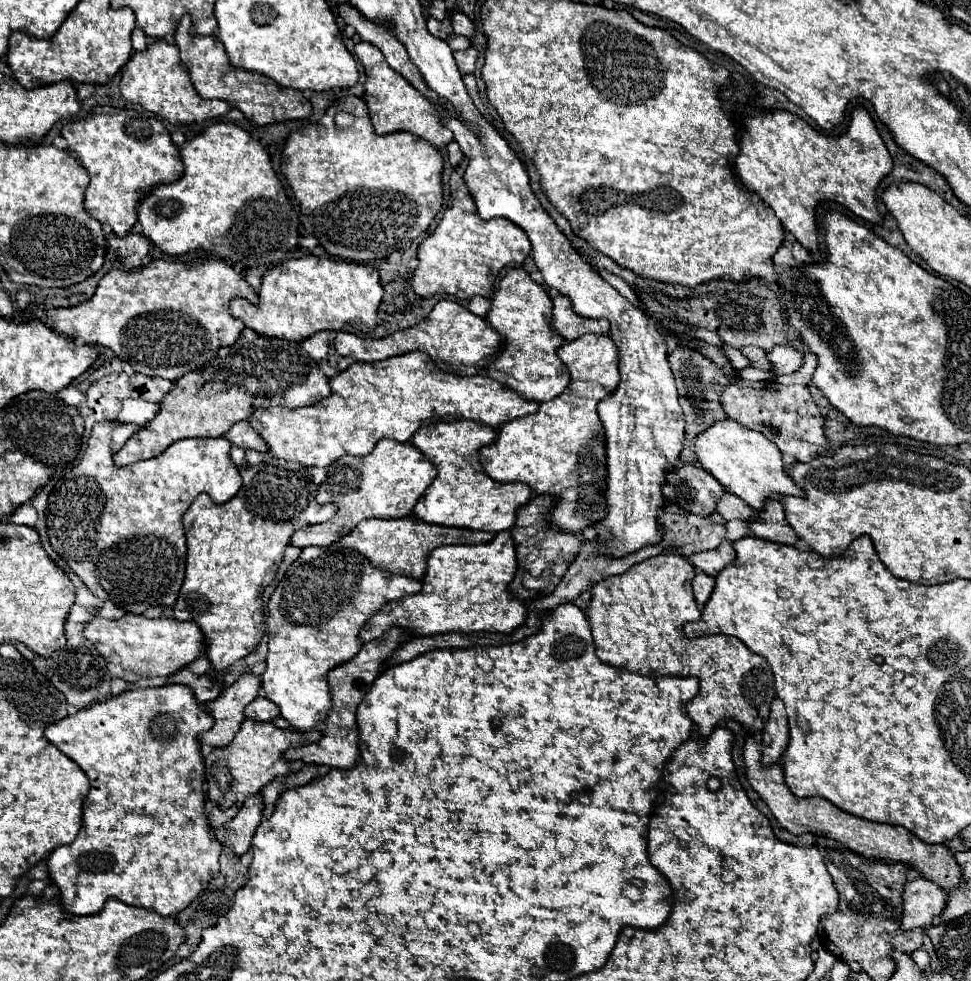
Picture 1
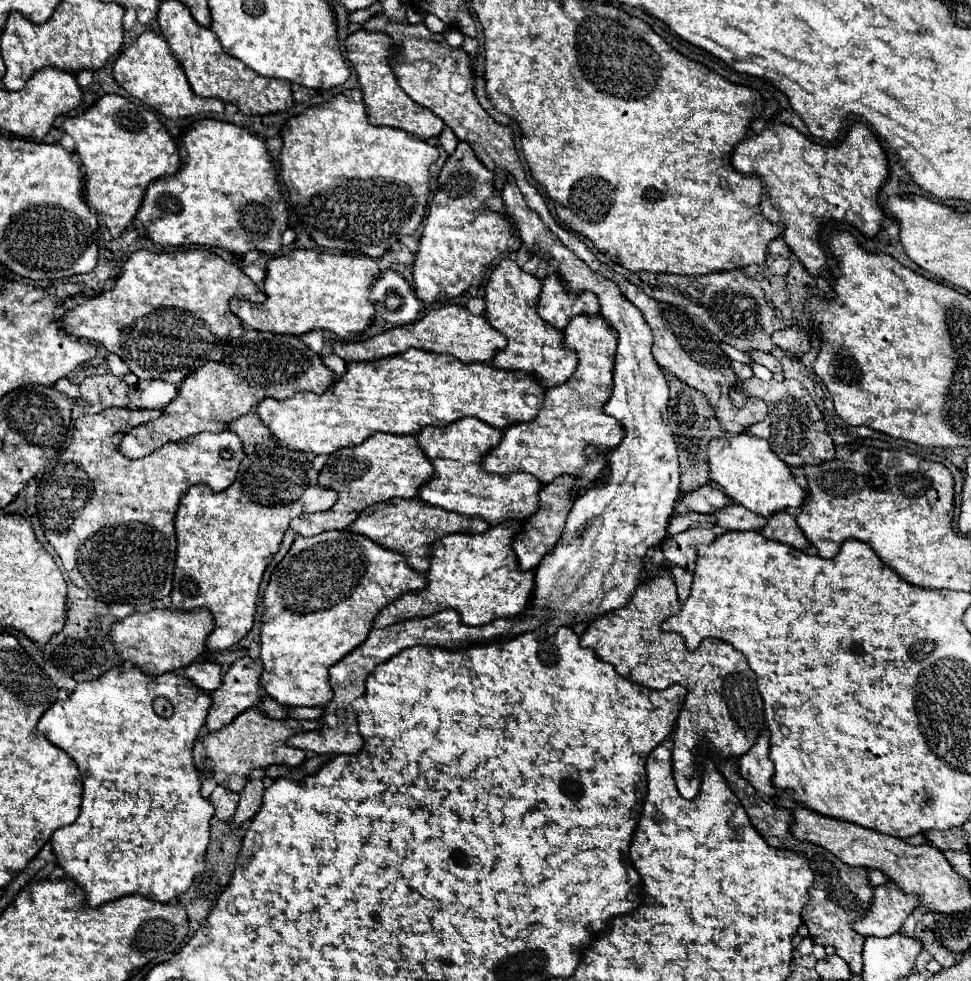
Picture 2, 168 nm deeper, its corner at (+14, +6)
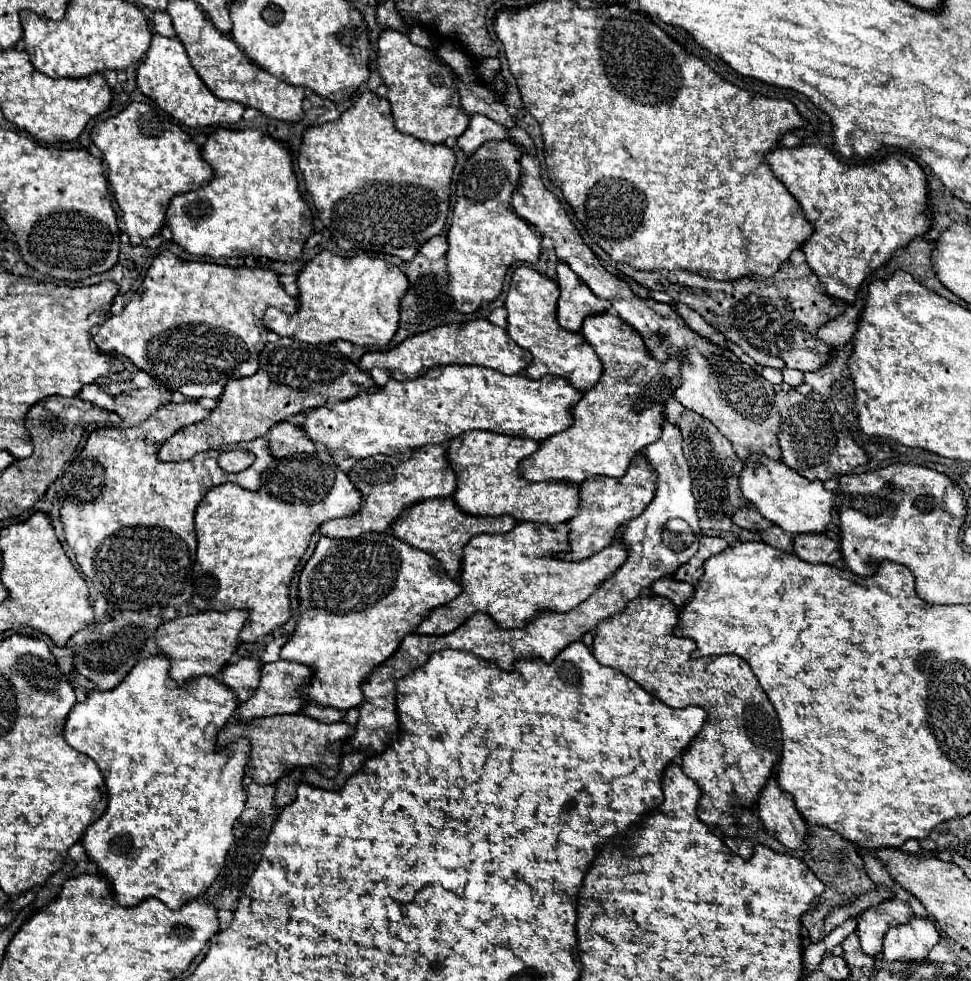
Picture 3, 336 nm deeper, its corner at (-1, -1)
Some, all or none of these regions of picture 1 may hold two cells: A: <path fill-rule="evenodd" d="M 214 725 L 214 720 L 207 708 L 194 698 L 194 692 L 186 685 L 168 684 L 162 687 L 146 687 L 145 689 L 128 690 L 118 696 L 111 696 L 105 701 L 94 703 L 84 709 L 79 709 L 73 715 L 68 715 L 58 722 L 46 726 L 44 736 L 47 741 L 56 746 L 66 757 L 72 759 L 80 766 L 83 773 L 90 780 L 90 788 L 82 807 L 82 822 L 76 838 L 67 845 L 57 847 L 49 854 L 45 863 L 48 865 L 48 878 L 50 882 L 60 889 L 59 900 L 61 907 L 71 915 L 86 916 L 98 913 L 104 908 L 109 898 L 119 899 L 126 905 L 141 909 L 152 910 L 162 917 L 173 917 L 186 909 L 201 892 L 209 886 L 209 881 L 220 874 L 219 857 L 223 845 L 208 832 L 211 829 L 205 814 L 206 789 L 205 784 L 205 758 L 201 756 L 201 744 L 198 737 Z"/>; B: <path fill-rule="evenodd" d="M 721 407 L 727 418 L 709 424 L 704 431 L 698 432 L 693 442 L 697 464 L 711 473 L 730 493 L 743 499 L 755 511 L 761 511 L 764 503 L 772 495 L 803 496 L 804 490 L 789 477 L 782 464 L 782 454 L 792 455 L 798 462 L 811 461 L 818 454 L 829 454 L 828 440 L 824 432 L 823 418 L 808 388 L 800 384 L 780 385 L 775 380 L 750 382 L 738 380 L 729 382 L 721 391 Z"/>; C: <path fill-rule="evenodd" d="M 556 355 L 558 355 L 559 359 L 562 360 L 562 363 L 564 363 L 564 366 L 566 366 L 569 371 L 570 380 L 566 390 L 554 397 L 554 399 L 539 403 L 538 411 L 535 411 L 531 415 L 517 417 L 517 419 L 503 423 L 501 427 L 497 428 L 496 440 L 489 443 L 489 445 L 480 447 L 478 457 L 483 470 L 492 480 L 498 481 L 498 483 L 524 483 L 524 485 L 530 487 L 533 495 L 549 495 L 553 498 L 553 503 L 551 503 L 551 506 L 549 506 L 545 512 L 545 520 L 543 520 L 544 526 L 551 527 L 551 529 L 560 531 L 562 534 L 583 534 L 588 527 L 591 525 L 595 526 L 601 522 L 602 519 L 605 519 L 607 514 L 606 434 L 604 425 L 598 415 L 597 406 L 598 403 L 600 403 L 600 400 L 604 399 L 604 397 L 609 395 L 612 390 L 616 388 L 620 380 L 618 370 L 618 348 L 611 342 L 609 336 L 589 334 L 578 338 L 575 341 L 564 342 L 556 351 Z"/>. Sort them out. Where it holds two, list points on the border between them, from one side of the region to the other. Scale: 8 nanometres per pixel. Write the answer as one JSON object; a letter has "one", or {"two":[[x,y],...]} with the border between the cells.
{"A":"one","B":{"two":[[727,418],[733,418],[749,428],[759,430],[782,453]]},"C":"one"}

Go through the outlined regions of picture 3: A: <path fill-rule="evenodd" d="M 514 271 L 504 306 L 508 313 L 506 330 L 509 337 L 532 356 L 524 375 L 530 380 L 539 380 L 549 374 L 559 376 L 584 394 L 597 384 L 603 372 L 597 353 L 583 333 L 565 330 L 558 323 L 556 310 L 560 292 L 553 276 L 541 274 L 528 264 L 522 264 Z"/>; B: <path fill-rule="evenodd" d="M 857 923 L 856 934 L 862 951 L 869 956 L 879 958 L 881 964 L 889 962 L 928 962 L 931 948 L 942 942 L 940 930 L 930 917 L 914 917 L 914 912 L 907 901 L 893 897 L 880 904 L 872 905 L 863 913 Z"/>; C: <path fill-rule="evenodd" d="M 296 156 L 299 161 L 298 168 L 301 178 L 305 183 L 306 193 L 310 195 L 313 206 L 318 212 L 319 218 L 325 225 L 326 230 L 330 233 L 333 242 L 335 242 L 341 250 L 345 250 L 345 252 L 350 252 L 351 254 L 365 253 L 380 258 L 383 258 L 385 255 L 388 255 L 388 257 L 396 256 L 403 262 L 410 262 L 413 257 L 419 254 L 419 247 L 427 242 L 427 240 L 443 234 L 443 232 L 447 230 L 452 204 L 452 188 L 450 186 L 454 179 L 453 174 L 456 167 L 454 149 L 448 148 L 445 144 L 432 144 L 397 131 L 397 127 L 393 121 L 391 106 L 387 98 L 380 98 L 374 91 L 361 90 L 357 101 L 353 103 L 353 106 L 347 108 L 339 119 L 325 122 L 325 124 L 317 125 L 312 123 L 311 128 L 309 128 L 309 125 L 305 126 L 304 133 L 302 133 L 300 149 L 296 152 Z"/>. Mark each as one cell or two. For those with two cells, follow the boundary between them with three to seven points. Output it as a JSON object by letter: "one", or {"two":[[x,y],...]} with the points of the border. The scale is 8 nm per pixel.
{"A":"one","B":{"two":[[914,917],[906,923],[892,926],[885,933],[879,957]]},"C":"one"}

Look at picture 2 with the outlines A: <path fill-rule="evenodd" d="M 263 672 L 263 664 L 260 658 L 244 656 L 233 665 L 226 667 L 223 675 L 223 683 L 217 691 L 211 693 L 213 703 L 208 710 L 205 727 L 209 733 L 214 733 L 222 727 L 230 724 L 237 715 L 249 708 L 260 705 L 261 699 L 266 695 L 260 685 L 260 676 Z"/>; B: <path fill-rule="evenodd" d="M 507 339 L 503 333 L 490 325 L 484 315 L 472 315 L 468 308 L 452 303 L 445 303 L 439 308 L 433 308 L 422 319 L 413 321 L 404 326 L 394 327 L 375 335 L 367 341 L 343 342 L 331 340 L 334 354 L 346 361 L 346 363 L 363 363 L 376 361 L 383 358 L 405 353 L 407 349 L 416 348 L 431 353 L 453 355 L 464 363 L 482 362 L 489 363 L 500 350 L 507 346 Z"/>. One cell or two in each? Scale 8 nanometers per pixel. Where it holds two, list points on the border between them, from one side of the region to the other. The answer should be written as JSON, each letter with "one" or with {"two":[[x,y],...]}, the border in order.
{"A":"one","B":"one"}

